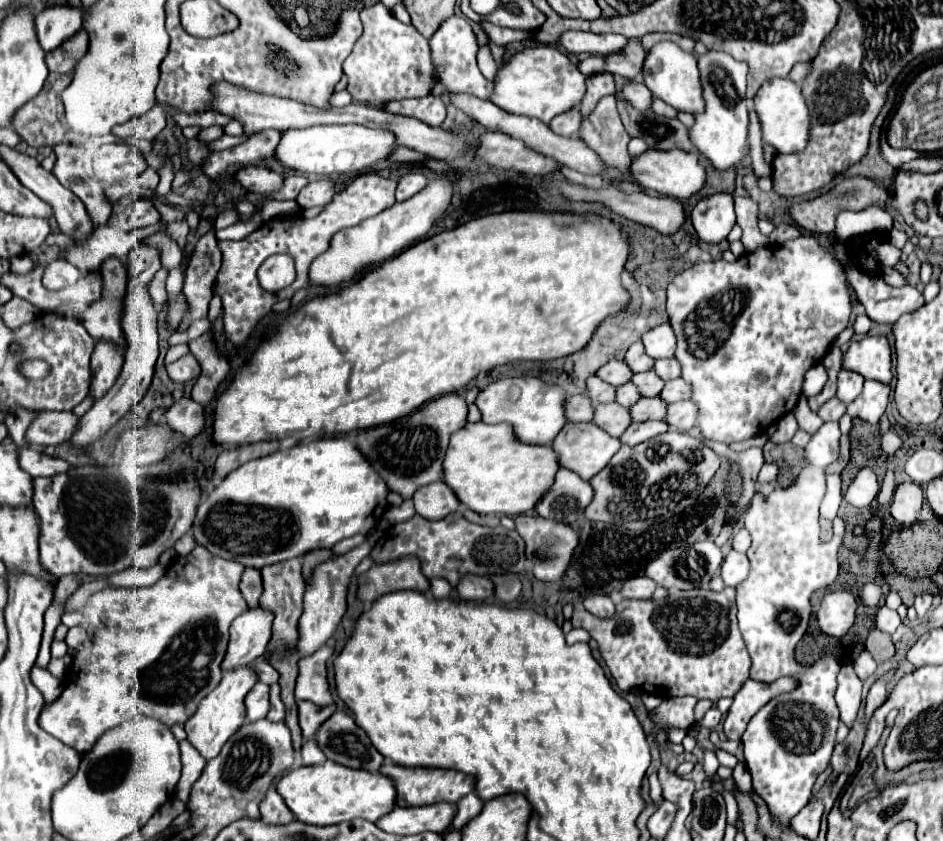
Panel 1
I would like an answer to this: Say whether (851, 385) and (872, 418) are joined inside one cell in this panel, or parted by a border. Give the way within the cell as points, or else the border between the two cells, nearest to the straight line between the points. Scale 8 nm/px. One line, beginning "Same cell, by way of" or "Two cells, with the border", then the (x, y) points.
Two cells, with the border (847, 405), (850, 404), (850, 402), (856, 400), (856, 398), (861, 394), (865, 379)

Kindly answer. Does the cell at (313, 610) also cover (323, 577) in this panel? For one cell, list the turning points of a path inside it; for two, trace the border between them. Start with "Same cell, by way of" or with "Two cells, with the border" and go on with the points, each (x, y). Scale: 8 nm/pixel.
Same cell, by way of (324, 594)

